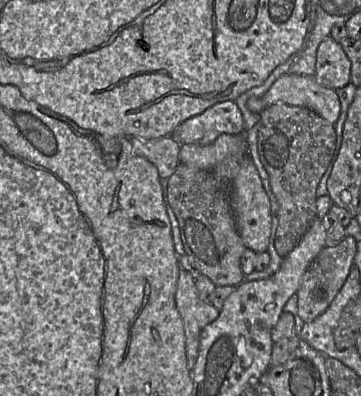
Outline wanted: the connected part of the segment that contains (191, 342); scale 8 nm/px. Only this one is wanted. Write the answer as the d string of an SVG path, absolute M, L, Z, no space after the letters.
M181 267L175 304L183 320L187 363L189 369L192 369L199 354L201 332L205 326L217 319L220 311L199 298L194 278Z

